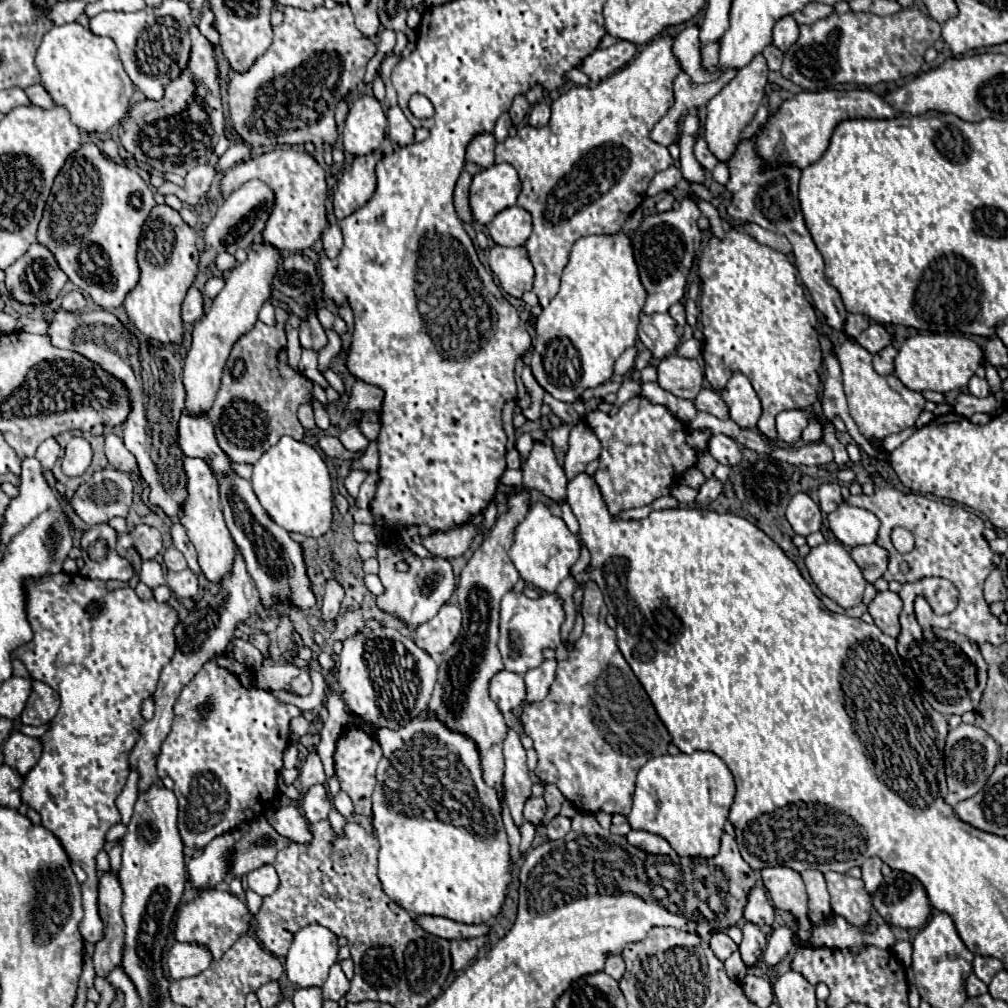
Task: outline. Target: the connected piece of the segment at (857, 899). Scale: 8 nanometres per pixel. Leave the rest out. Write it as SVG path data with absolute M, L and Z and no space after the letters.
M833 871L825 875L825 881L831 895L831 911L835 915L843 915L853 925L865 929L869 923L871 897L867 897L863 881Z

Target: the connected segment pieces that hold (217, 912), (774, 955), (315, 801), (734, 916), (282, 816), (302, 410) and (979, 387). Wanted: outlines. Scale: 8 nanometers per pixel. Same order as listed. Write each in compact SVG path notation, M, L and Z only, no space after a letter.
M203 889L191 901L181 905L175 915L175 941L195 943L211 951L213 961L221 961L225 951L243 935L251 931L251 915L247 907L229 891Z
M779 927L769 935L767 949L763 951L763 963L775 965L793 949L793 933L787 927Z
M313 785L303 799L303 813L309 823L317 823L327 819L331 811L331 799L327 797L327 789L323 785Z
M727 833L721 837L719 853L713 857L713 867L717 867L727 879L727 927L731 927L743 917L747 895L757 885L757 873L743 861L737 841Z
M277 807L277 809L269 809L263 813L263 817L267 819L267 823L283 837L297 841L297 843L307 843L311 841L309 829L307 829L307 821L305 817L295 809L295 807Z
M301 405L301 407L299 407L299 413L297 413L297 417L299 417L299 421L301 421L301 425L303 425L305 429L313 429L313 427L315 427L313 409L311 409L309 405Z
M973 375L971 381L969 381L969 393L975 395L975 397L989 397L991 395L991 385L985 379Z

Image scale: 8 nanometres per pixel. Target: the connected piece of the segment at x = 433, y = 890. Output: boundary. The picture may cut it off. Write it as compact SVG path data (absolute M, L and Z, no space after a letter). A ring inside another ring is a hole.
M423 709L415 719L411 719L401 729L385 729L385 727L377 729L377 739L379 739L379 745L383 749L383 757L395 769L391 773L381 773L385 769L377 769L377 785L375 785L375 791L373 791L373 829L375 829L375 835L379 839L379 845L381 845L381 849L379 849L379 879L383 883L383 891L399 907L409 911L413 917L435 915L435 917L447 917L447 919L467 923L467 925L487 923L489 919L497 917L503 909L503 903L505 903L505 897L507 897L507 887L511 883L511 855L509 855L507 833L505 833L503 819L501 819L501 807L499 807L497 791L493 787L489 787L481 777L483 771L481 771L481 757L479 757L477 743L473 739L469 739L465 733L447 727L429 709ZM431 807L439 809L441 817L431 817Z

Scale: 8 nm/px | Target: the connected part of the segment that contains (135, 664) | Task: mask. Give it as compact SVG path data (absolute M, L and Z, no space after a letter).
M59 573L55 577L43 577L43 581L27 581L27 617L33 629L35 649L27 651L29 645L23 645L13 651L13 657L19 657L25 663L35 681L47 683L59 693L61 707L49 733L43 735L43 755L39 763L27 773L23 801L43 817L43 827L55 833L69 859L87 873L87 881L81 885L85 915L79 931L85 941L97 943L103 939L103 921L97 911L99 879L95 857L105 845L107 831L119 823L115 797L125 785L129 753L139 739L141 725L145 723L141 717L141 701L151 697L161 669L173 657L173 649L177 647L173 633L175 625L179 625L179 615L169 603L159 603L155 599L141 601L129 587L109 591L105 581Z

